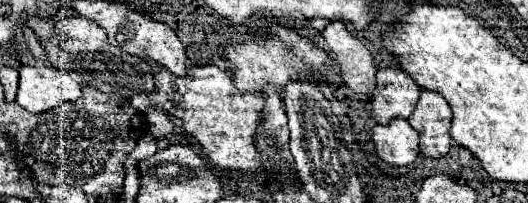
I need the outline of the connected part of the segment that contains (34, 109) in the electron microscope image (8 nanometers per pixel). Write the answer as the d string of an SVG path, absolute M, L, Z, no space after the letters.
M22 67L16 103L30 113L44 113L82 95L80 85L56 67Z

